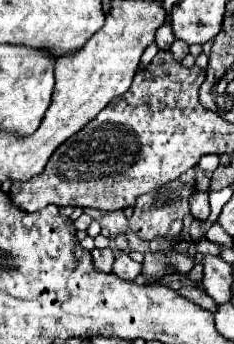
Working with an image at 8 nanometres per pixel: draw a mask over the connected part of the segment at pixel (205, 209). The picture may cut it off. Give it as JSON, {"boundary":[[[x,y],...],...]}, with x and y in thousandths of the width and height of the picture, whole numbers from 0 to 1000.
{"boundary":[[[833,561],[833,567],[816,567],[808,590],[816,590],[825,631],[842,631],[859,642],[893,637],[893,578],[885,578],[885,561]]]}

